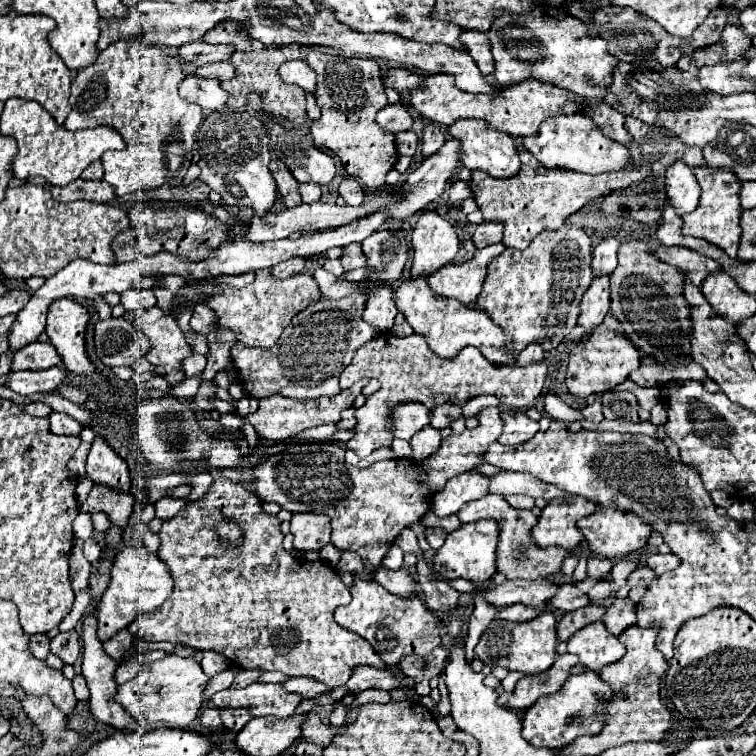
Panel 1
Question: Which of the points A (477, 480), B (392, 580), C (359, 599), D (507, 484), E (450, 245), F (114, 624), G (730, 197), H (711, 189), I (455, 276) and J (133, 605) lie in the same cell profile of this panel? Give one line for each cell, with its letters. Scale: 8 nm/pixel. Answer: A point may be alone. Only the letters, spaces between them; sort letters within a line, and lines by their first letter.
A
B
C
D
E
F J
G H
I

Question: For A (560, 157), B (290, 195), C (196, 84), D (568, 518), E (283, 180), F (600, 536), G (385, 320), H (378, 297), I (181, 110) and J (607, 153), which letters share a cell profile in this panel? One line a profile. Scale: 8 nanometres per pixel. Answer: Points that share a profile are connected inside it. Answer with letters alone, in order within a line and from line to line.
A J
B E
C
D
F
G H
I

